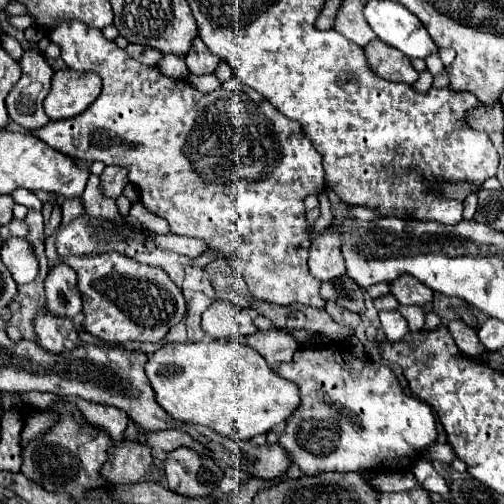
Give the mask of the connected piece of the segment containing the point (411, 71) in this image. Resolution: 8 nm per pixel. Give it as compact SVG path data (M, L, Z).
M372 39L364 49L366 59L370 59L370 67L374 67L374 73L382 75L384 79L410 85L418 79L418 71L412 67L410 59L406 59L406 55L402 55L398 49L382 43L380 39Z

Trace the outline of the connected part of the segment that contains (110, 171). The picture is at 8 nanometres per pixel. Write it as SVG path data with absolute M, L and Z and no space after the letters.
M106 167L104 173L100 175L100 179L102 179L104 195L108 195L112 199L116 199L124 191L124 187L130 183L124 167Z

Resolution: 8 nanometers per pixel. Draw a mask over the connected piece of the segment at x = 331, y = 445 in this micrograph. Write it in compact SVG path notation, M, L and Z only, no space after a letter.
M304 345L298 347L294 359L280 363L276 373L300 387L302 403L288 419L286 431L280 435L280 445L288 451L290 459L306 473L318 475L326 471L346 473L346 471L386 471L386 469L406 469L412 465L414 455L418 457L430 443L436 441L436 417L428 403L408 397L390 367L368 361L366 357L356 357L346 345Z

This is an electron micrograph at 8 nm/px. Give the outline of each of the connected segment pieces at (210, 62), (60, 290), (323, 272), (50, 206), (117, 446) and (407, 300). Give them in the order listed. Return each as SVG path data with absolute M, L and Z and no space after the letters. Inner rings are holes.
M200 37L194 39L194 43L192 43L188 55L184 57L184 61L186 61L186 67L188 67L188 71L192 75L208 75L208 73L214 73L216 67L218 67L218 63L220 63L220 59L206 49L206 45L202 43Z
M56 263L48 269L44 279L46 289L46 309L74 319L82 311L82 299L76 289L76 271L66 263Z
M330 225L322 231L322 235L318 239L312 241L308 267L316 279L328 281L328 279L346 275L346 265L344 265L344 257L340 253L340 247L342 247L342 241L330 229Z
M44 203L42 215L44 215L44 225L46 225L46 237L44 239L48 239L60 227L60 223L62 223L60 205L56 205L56 203Z
M124 439L122 443L112 443L110 459L102 467L102 477L114 485L136 483L148 471L152 461L152 447Z
M402 275L402 279L394 279L394 283L390 283L390 293L398 299L398 303L418 305L418 307L430 303L434 295L430 287L418 283L418 279L410 279L410 275Z

